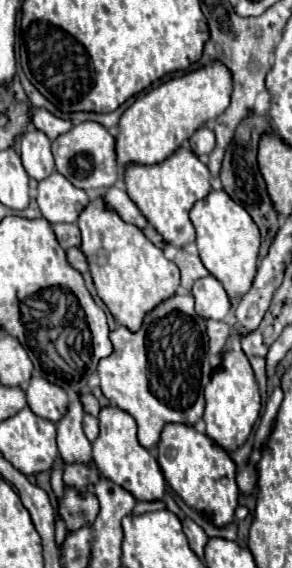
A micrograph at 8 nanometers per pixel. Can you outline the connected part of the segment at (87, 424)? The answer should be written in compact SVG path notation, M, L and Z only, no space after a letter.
M84 415L82 427L84 427L86 439L88 439L90 443L92 443L92 441L98 437L98 433L100 433L100 429L98 429L98 419L96 419L96 417L92 417L92 415Z

